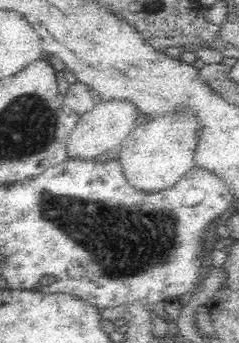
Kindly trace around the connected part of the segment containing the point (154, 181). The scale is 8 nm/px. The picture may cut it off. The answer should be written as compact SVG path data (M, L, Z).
M191 107L173 109L173 112L161 116L150 116L149 122L139 124L119 145L120 163L129 183L147 192L167 189L167 186L175 184L185 176L187 170L196 166L194 156L201 132L198 113Z

